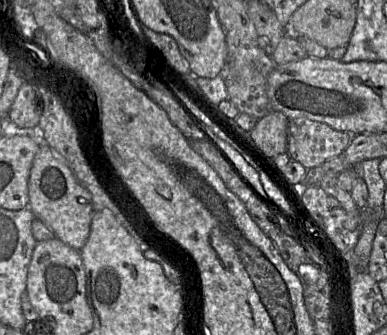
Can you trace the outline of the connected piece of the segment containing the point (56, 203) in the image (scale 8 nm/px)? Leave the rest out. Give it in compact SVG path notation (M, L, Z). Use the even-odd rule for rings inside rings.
M41 141L28 178L29 207L35 218L41 220L57 237L74 250L80 251L90 232L94 213L90 192L76 179L69 166L49 145Z

